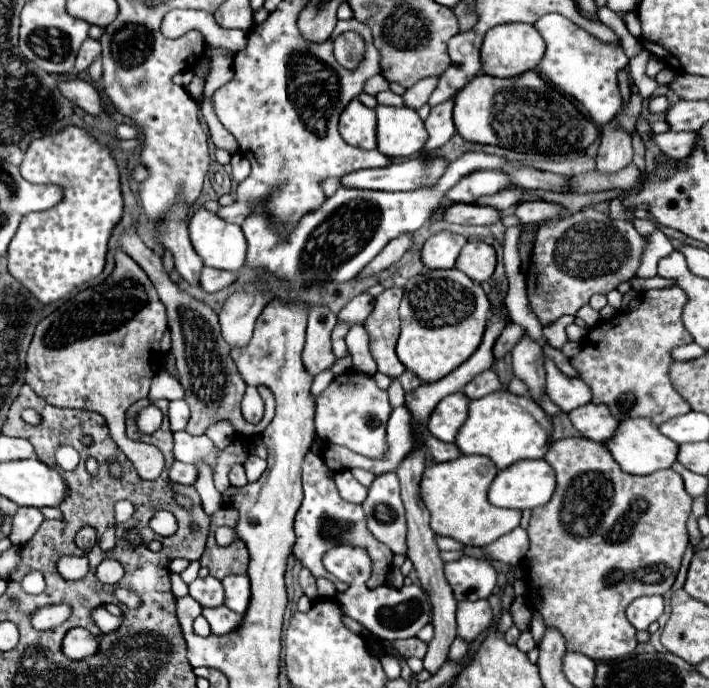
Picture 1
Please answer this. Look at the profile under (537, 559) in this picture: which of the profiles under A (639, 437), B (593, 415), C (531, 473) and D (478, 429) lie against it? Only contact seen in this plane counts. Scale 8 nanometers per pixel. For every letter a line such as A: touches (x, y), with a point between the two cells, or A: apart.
A: touches (629, 472)
B: touches (592, 439)
C: touches (556, 483)
D: touches (548, 449)

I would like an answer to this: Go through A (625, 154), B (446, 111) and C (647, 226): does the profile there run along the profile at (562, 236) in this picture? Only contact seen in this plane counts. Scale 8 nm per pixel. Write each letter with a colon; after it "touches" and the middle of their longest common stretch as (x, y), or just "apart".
A: apart
B: apart
C: touches (636, 229)

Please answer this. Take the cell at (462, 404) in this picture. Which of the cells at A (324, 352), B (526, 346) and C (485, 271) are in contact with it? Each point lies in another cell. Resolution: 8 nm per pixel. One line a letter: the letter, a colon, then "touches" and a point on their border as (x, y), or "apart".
A: apart
B: apart
C: apart

